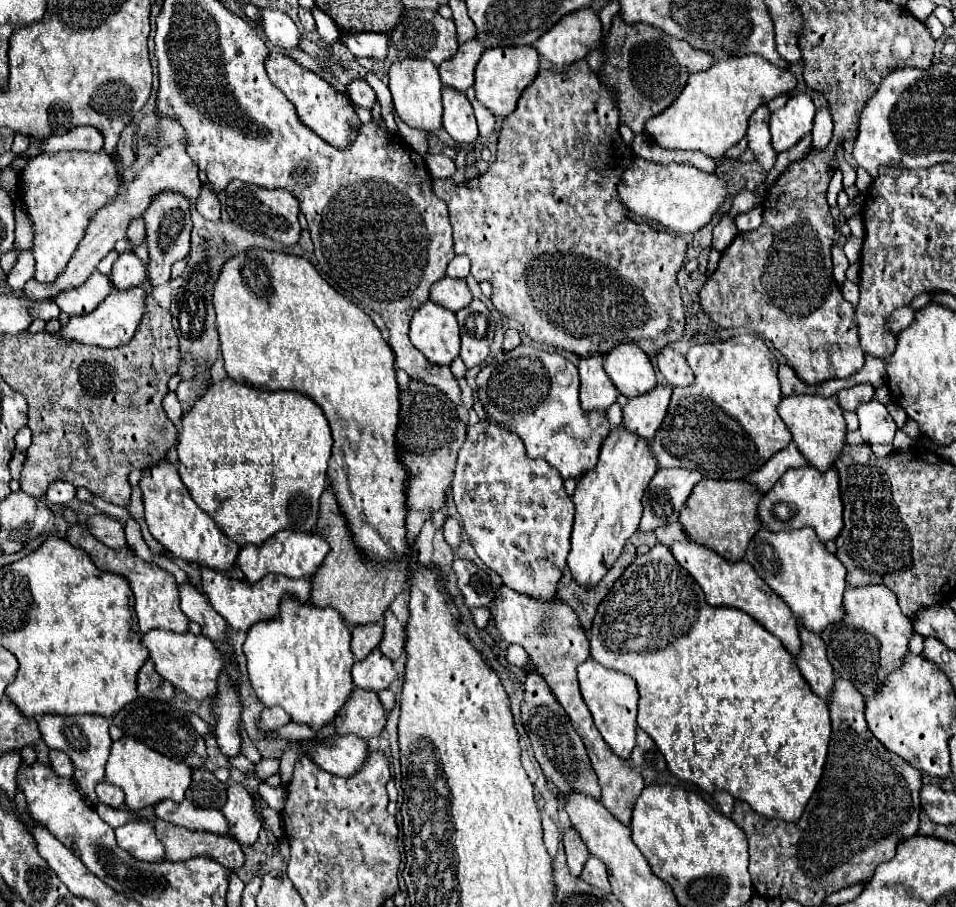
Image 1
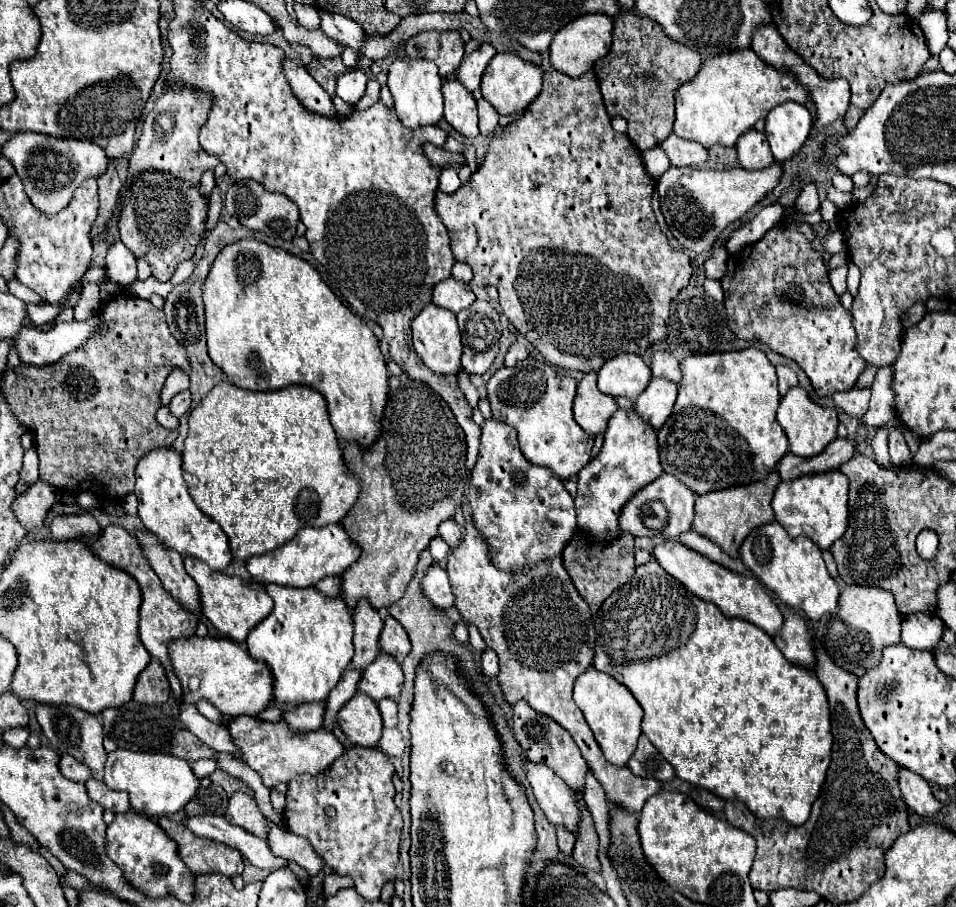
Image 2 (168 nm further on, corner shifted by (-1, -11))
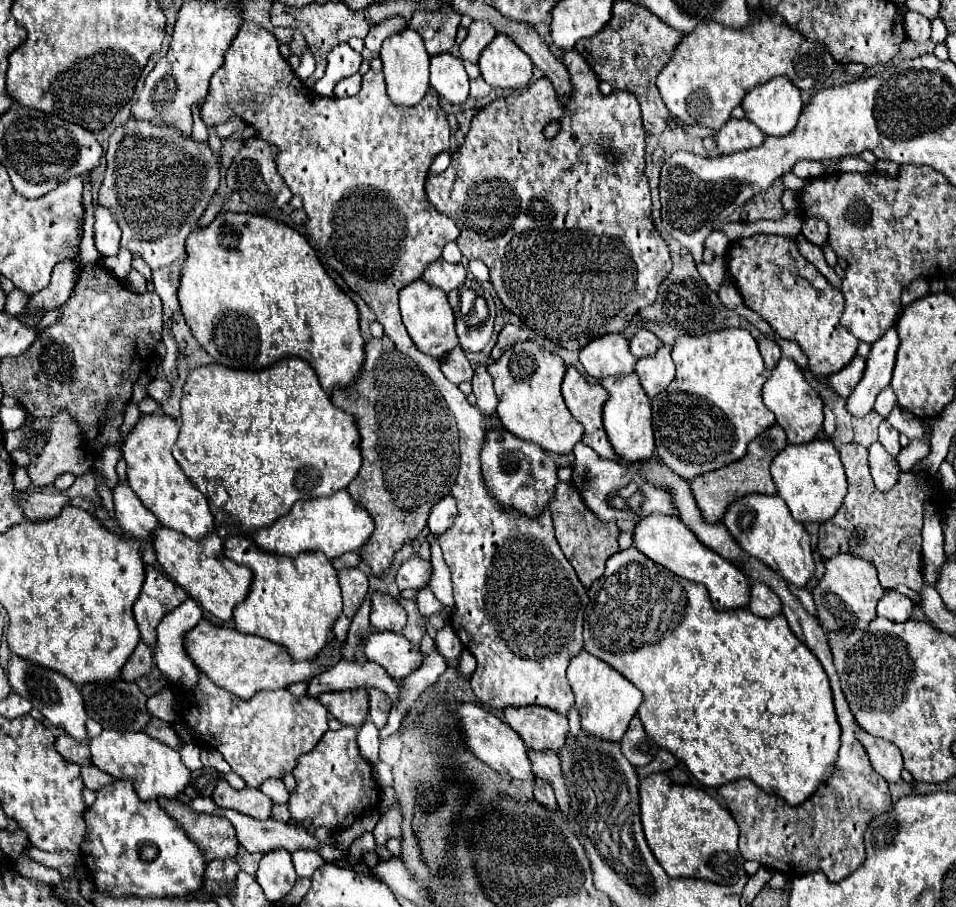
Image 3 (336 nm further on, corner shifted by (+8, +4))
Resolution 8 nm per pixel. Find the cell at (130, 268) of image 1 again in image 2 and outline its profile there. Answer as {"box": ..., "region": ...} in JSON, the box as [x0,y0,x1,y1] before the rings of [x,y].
{"box":[106,240,136,288],"region":[[[120,240],[110,246],[106,256],[106,268],[110,282],[122,288],[130,286],[136,280],[136,258]]]}

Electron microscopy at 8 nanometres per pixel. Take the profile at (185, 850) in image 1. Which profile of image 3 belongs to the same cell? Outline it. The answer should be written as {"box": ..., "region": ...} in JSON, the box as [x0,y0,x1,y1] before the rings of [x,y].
{"box":[159,797,239,863],"region":[[[161,797],[159,805],[179,821],[187,837],[201,849],[207,863],[213,859],[227,859],[237,855],[239,843],[235,837],[235,829],[225,817],[195,813],[179,799]]]}

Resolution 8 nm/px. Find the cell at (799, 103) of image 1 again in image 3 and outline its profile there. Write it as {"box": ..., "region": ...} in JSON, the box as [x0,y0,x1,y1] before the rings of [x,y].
{"box":[741,77,803,135],"region":[[[775,77],[745,93],[741,107],[745,117],[765,135],[785,135],[795,129],[803,101],[787,77]]]}

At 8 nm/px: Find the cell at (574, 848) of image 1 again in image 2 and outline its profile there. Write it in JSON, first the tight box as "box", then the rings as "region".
{"box":[556,826,576,856],"region":[[[558,826],[556,830],[558,830],[558,846],[560,846],[560,852],[566,854],[566,856],[572,856],[572,848],[574,848],[574,844],[576,844],[574,834],[568,832],[568,830],[562,828],[562,826]]]}

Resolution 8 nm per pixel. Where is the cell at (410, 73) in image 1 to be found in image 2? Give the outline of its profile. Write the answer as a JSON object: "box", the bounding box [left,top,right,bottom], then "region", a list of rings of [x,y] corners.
{"box":[388,58,442,128],"region":[[[396,58],[388,70],[388,88],[394,96],[394,110],[406,128],[436,126],[442,118],[442,78],[432,60]]]}

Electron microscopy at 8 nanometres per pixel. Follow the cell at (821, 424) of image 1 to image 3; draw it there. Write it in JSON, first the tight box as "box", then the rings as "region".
{"box":[763,357,823,445],"region":[[[781,357],[779,365],[769,373],[769,379],[763,385],[763,401],[775,413],[777,423],[785,429],[791,445],[813,441],[823,429],[823,401],[819,393],[805,381],[797,363],[789,357]]]}

